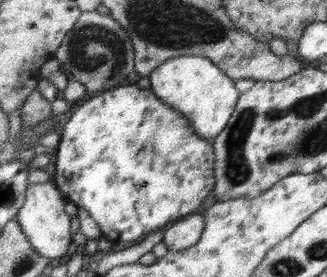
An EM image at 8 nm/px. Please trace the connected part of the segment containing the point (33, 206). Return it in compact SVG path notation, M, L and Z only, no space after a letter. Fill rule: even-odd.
M54 182L29 186L25 205L20 209L20 213L16 218L20 222L23 232L27 234L33 249L41 254L41 257L53 260L55 257L61 257L61 255L67 253L67 247L71 243L71 227L69 227L71 223L69 223L67 213L63 211L61 192L56 188Z

